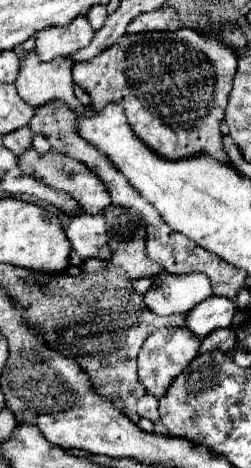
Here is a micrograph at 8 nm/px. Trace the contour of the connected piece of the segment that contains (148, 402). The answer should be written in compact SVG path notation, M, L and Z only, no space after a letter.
M145 394L145 396L137 402L137 410L139 410L139 416L143 416L143 418L159 420L159 414L157 414L157 398L155 398L155 396Z

